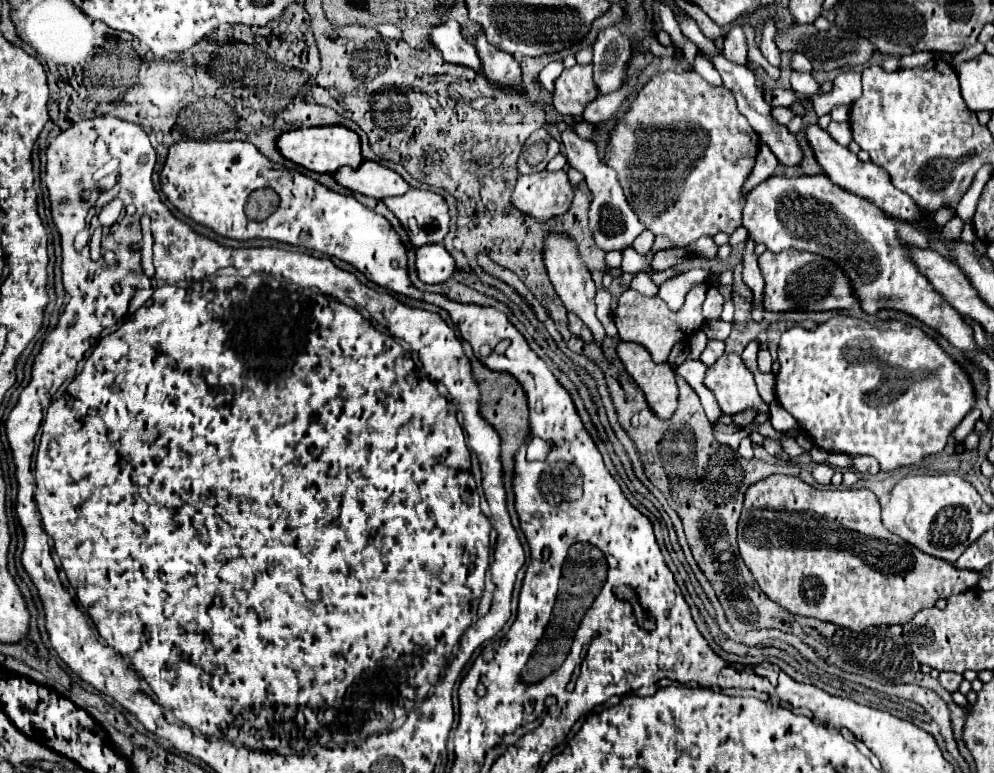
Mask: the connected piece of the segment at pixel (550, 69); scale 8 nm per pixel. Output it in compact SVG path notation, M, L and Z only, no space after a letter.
M550 62L546 68L540 70L540 74L536 76L536 82L552 94L552 92L554 92L554 82L556 82L556 78L562 74L562 70L564 70L562 62Z

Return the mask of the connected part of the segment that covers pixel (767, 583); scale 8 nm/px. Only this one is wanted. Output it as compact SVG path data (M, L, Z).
M780 474L768 476L768 478L764 478L764 480L760 480L760 482L756 482L756 484L752 484L748 488L746 498L744 498L744 510L742 510L742 516L740 516L740 522L738 522L738 550L740 550L740 556L742 556L744 564L752 572L754 580L758 582L758 586L762 588L762 592L770 600L774 600L782 608L790 610L792 614L818 618L822 622L832 622L832 624L836 624L840 628L848 628L848 630L854 630L854 632L862 632L862 630L866 630L870 626L906 624L922 608L932 608L938 598L948 598L950 594L960 594L960 592L976 588L976 576L978 576L978 572L958 572L948 562L936 560L934 556L928 556L928 554L912 548L910 544L900 540L896 534L888 532L884 528L882 520L880 520L880 504L878 504L878 498L874 496L874 492L870 492L866 488L860 488L860 490L854 490L854 488L842 488L842 490L840 488L824 488L824 490L820 490L820 488L808 486L800 478L780 476Z

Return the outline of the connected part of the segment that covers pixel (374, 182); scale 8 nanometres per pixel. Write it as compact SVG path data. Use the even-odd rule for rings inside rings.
M364 160L358 168L338 168L332 178L336 184L342 188L348 188L352 192L360 192L364 196L382 200L388 196L402 196L408 192L408 184L402 180L400 174L394 170L374 162L374 160Z

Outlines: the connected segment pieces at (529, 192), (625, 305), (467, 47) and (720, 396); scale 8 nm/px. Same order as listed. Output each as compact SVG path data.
M542 170L536 174L518 176L512 192L512 204L522 214L538 222L546 222L564 214L572 204L572 196L574 190L564 170Z
M700 282L696 284L688 296L686 296L686 302L684 306L680 308L678 314L674 314L666 302L660 298L660 296L654 296L654 298L648 298L648 296L642 296L640 292L636 290L626 290L620 300L618 300L618 308L614 310L614 324L618 328L618 334L620 334L620 340L622 342L634 342L642 348L646 348L652 356L654 362L662 364L668 360L668 354L670 350L674 348L674 344L678 342L688 342L688 338L700 330L702 322L700 322L700 306L706 298L706 292L708 292L708 282Z
M452 20L452 22L440 24L438 28L432 28L430 36L432 36L432 44L442 52L446 62L460 64L476 72L482 70L482 62L476 54L476 48L464 40L458 22Z
M722 354L706 370L704 386L716 396L726 416L734 416L746 408L758 408L760 412L768 408L756 390L752 372L738 354Z

